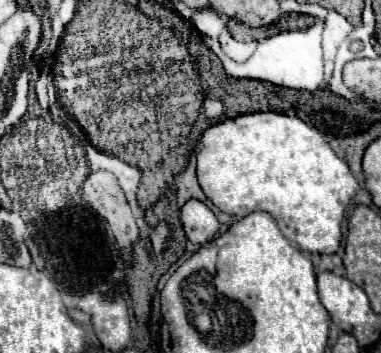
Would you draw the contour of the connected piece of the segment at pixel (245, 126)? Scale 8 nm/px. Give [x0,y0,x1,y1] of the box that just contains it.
[197,80,365,254]

